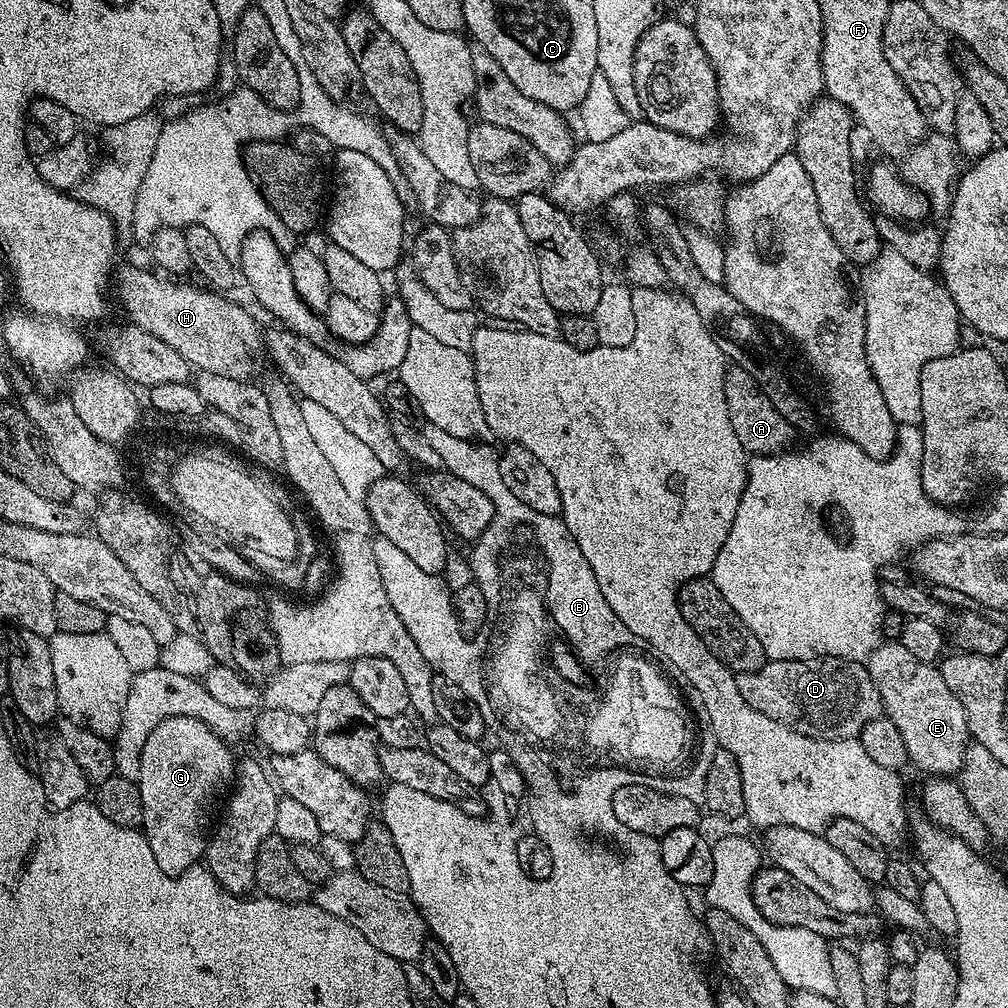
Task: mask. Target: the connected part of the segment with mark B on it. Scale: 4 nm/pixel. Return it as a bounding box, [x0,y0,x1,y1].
[532,516,624,654]

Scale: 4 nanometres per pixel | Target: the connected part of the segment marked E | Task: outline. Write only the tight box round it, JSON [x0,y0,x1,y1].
[866,642,970,776]

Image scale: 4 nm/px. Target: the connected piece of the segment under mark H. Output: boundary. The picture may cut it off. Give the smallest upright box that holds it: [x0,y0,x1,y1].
[114,263,262,380]

